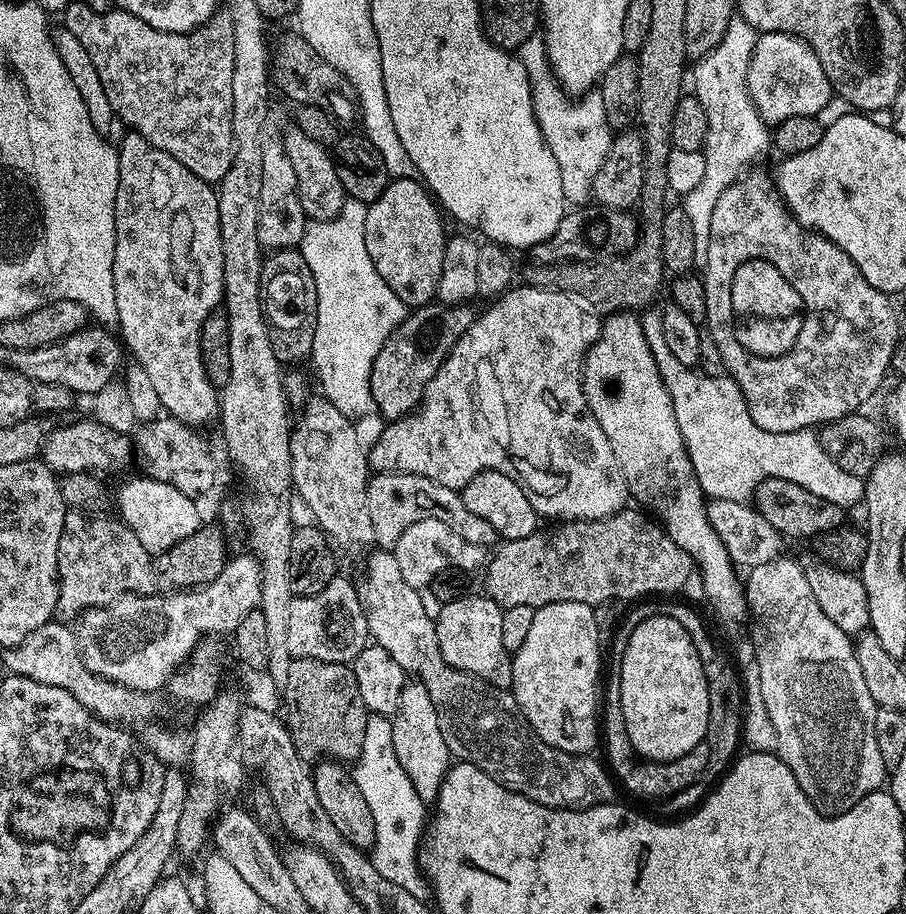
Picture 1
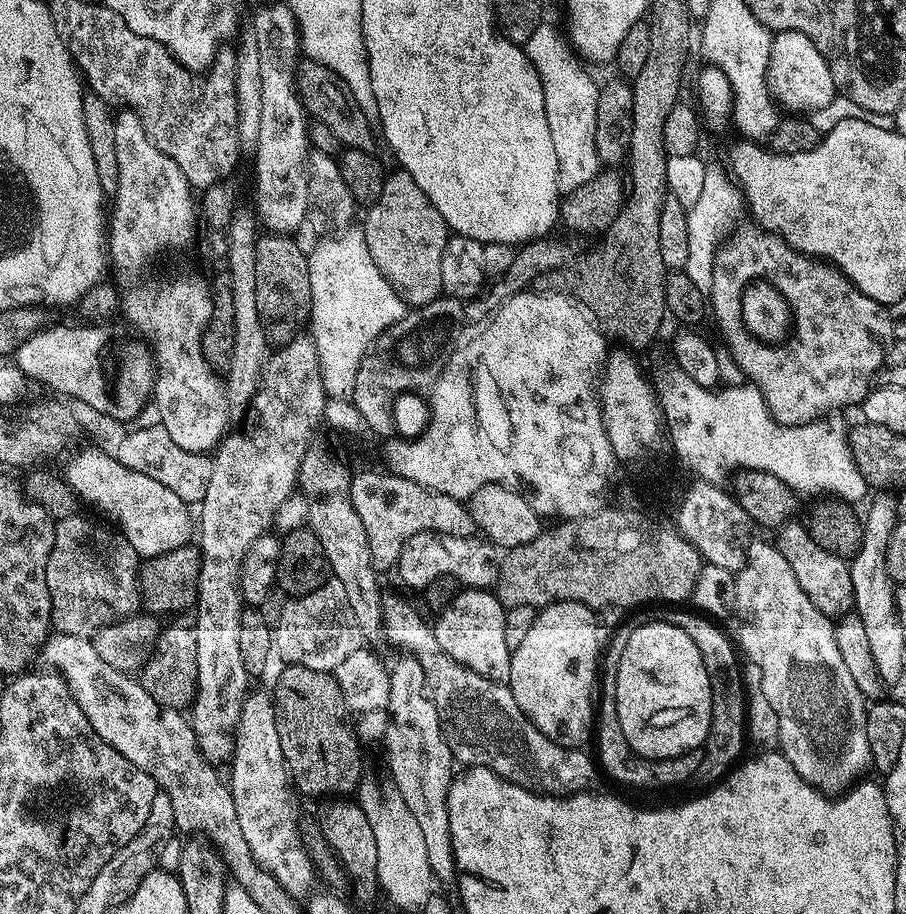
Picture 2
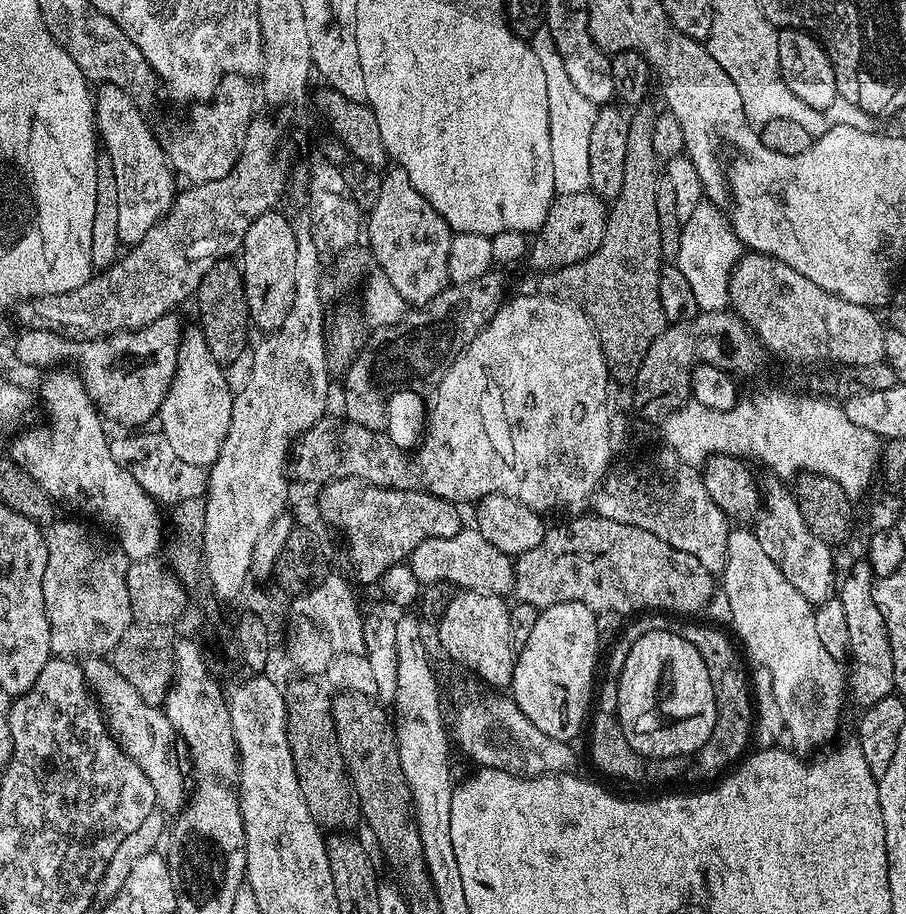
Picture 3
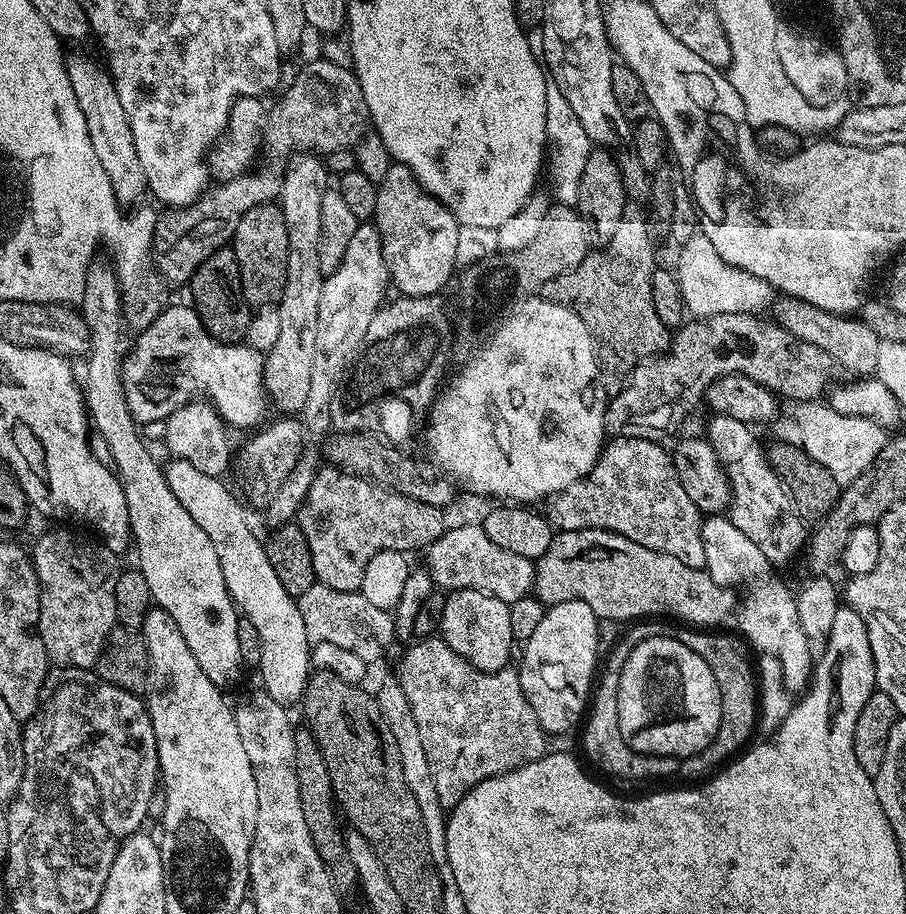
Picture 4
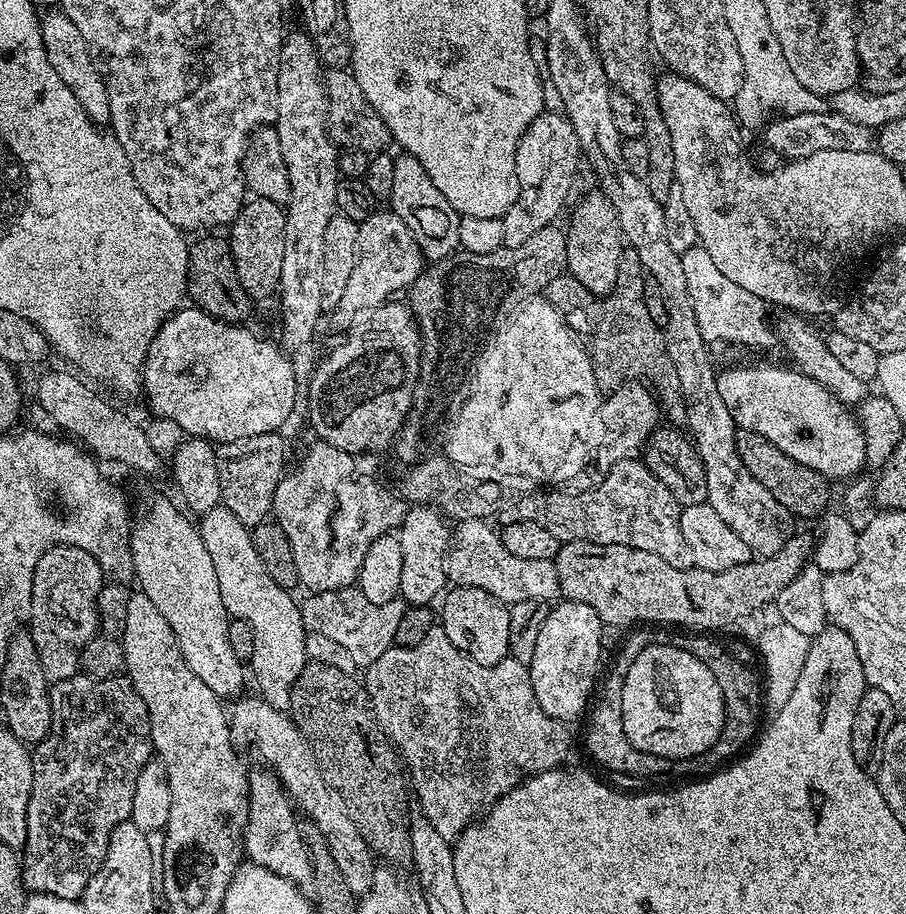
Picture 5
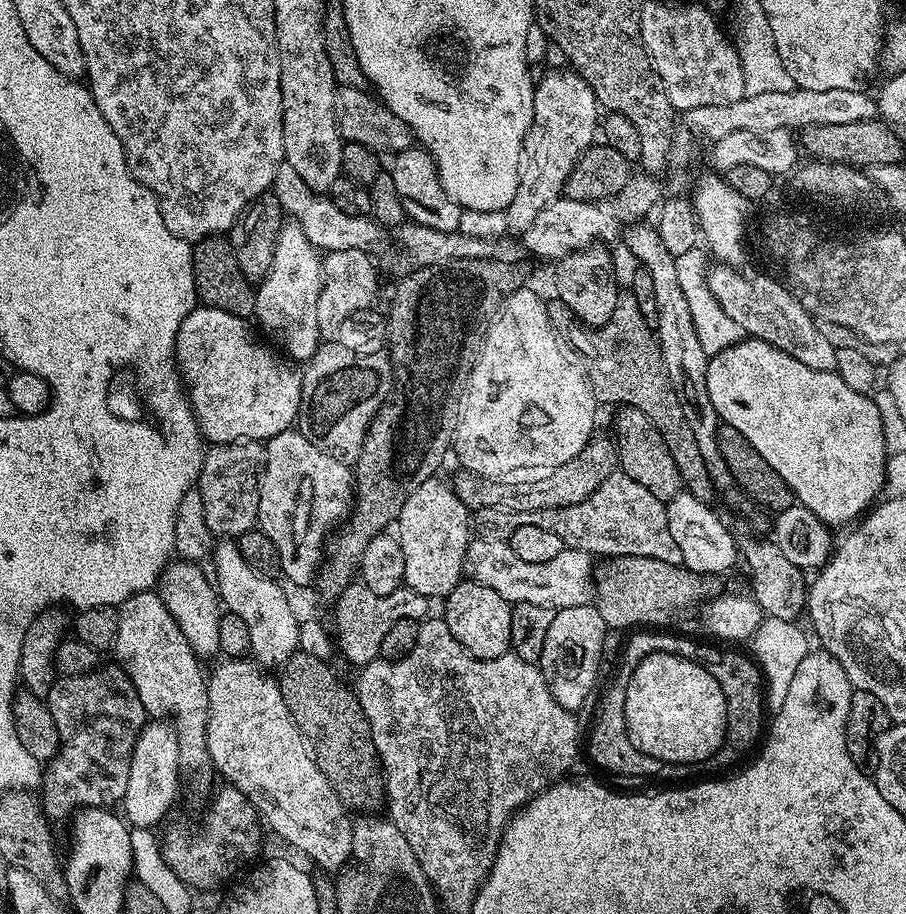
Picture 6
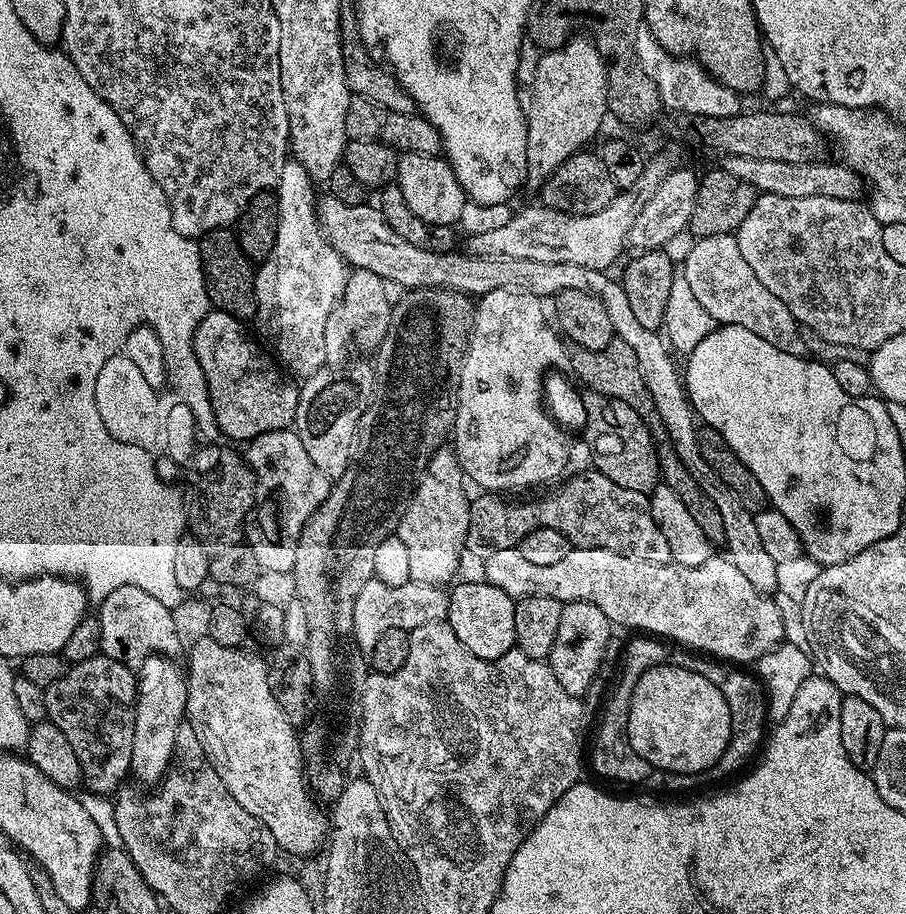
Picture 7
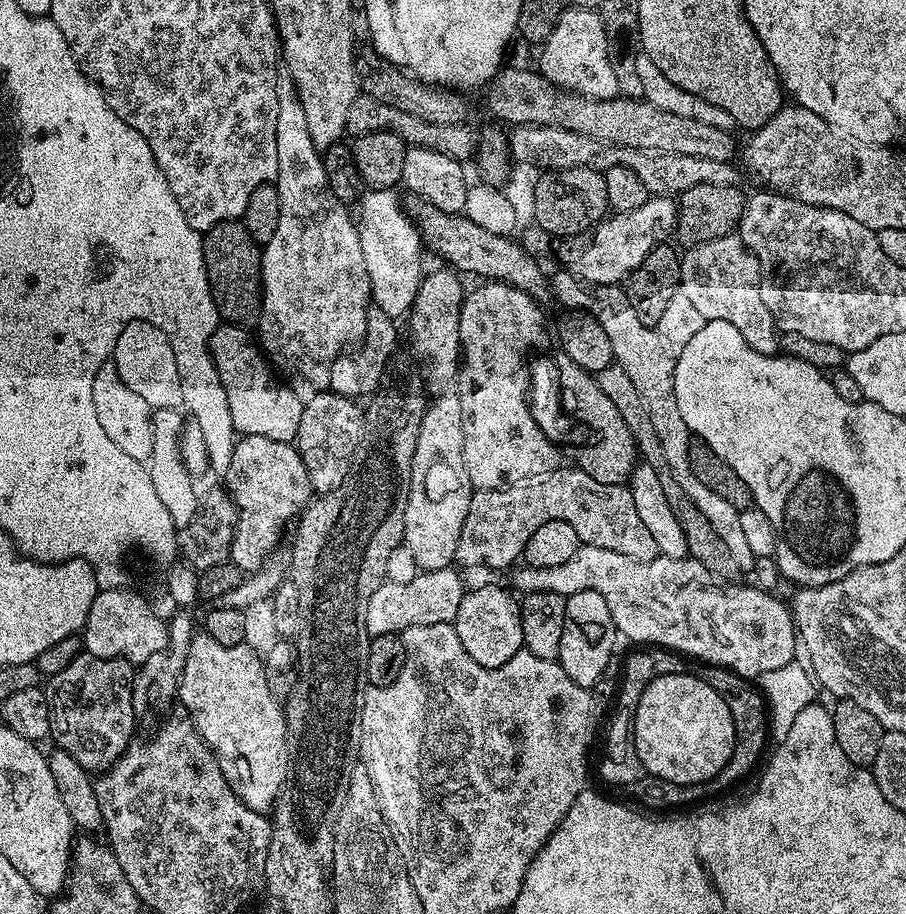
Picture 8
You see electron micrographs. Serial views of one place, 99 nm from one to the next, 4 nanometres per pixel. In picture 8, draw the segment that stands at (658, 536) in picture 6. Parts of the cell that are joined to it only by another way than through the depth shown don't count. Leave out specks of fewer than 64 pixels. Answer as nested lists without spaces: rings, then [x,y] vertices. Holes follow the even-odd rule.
[[[561,466],[550,474],[526,478],[505,488],[481,488],[473,491],[470,510],[466,510],[466,522],[462,525],[462,534],[458,534],[455,563],[465,564],[468,568],[511,569],[523,557],[526,542],[530,542],[530,534],[534,534],[538,526],[555,520],[570,522],[570,526],[578,530],[581,544],[602,546],[602,550],[614,550],[614,554],[626,554],[626,558],[635,560],[654,560],[658,555],[654,537],[642,523],[628,487],[624,484],[594,482],[594,478],[590,478],[590,474],[586,474],[580,468]]]

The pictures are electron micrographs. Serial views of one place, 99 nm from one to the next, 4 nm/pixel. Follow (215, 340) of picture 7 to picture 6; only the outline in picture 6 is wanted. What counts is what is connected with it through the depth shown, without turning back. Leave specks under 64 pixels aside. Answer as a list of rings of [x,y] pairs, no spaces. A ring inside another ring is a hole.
[[[197,306],[192,309],[190,314],[186,314],[186,318],[176,335],[176,351],[174,353],[176,365],[179,368],[183,385],[187,389],[188,401],[192,403],[192,412],[196,415],[196,421],[200,424],[200,434],[209,445],[238,444],[242,440],[267,442],[270,437],[289,431],[296,424],[296,415],[300,412],[300,399],[302,398],[302,390],[300,389],[301,373],[297,369],[295,372],[291,368],[293,365],[279,351],[269,347],[259,335],[256,337],[244,324],[247,323],[241,317],[234,314],[226,314],[226,310],[214,310],[213,308]]]

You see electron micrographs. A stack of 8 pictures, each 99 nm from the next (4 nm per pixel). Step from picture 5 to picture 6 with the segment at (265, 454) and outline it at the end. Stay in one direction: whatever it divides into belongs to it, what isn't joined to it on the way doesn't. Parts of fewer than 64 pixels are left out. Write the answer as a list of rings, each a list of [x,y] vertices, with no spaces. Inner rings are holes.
[[[242,440],[238,444],[214,444],[205,451],[198,491],[206,510],[206,526],[216,538],[238,538],[257,527],[256,497],[264,463],[263,443]]]

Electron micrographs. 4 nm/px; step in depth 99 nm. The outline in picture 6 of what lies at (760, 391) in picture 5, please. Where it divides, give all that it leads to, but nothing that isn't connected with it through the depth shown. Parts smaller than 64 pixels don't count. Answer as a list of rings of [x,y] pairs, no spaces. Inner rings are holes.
[[[742,338],[732,348],[709,359],[706,388],[710,390],[710,402],[714,402],[714,410],[721,421],[734,426],[734,430],[762,454],[778,478],[786,482],[795,503],[813,512],[823,524],[851,525],[859,521],[881,495],[890,455],[884,445],[882,414],[878,414],[878,406],[871,395],[850,390],[835,370],[810,370],[810,366],[802,366],[798,358],[790,358],[790,354],[766,342]]]

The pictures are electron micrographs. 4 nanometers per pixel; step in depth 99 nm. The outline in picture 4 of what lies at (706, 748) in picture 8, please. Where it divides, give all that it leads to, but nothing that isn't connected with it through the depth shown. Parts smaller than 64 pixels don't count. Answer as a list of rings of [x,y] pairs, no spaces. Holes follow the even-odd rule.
[[[671,634],[646,636],[622,666],[616,713],[622,738],[636,752],[677,758],[698,754],[710,746],[722,718],[714,670]]]

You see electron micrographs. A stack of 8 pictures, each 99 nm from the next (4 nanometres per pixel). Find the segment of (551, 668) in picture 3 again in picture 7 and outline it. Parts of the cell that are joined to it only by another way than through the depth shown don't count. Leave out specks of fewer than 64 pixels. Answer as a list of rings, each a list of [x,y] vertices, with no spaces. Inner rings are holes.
[[[590,602],[564,605],[558,635],[554,637],[554,650],[550,650],[546,663],[554,670],[554,678],[558,678],[558,682],[562,682],[562,687],[570,694],[583,697],[590,682],[598,677],[613,627],[606,614],[602,614],[602,610]]]

